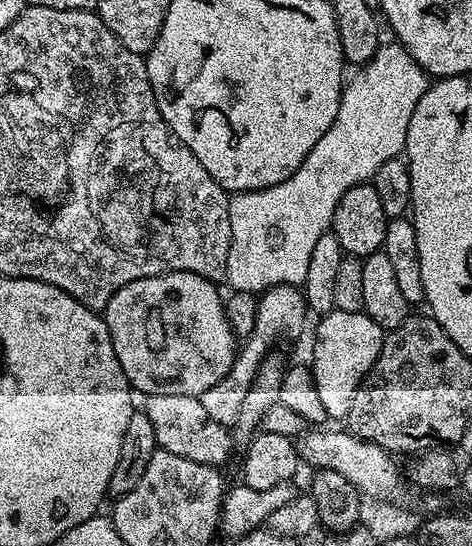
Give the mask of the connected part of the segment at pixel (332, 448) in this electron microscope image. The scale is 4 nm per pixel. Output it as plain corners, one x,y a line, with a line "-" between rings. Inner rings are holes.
322,431
310,432
307,432
305,436
297,442
299,458
301,458
305,464
307,461
308,464
314,465
313,468
315,470
331,469
340,475
344,475
344,479
348,479
348,483
352,483
358,488
359,494
391,502
398,497
396,495
402,489
402,473
398,470
397,463
394,462
397,460
395,460
391,454
387,453
386,450
376,447
367,441
362,441
358,437
353,437
353,435
348,431
342,431
342,433
318,433

